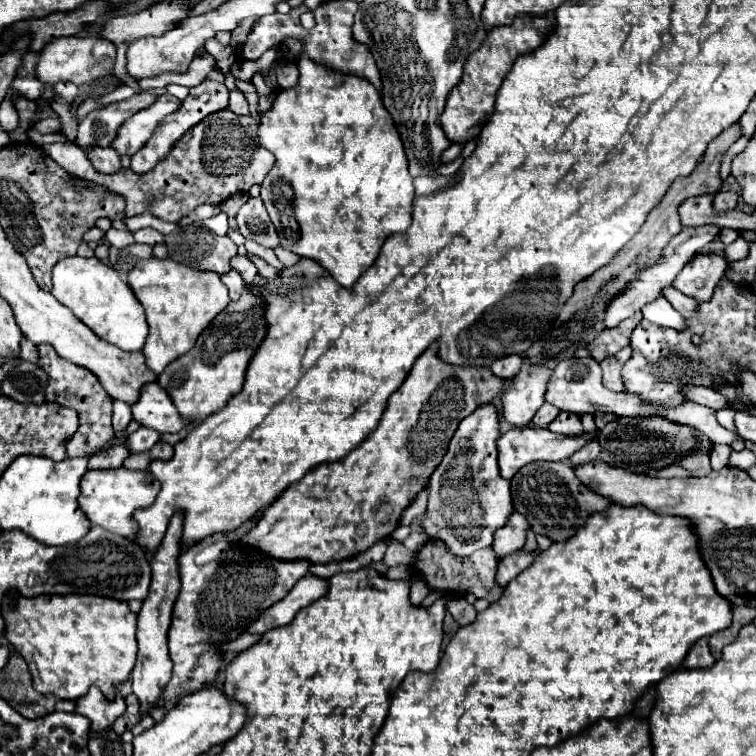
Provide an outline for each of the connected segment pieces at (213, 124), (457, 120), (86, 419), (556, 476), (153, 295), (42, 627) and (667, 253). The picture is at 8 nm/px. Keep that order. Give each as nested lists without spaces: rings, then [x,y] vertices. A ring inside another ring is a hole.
[[[229,109],[211,113],[207,119],[197,123],[191,131],[187,131],[173,145],[173,149],[167,153],[167,157],[163,161],[159,161],[151,171],[147,171],[143,175],[137,175],[129,169],[121,169],[113,175],[99,173],[91,167],[87,155],[71,141],[53,143],[43,149],[67,173],[71,173],[79,179],[99,183],[119,195],[125,195],[127,217],[145,213],[145,199],[153,197],[153,205],[151,205],[149,213],[157,219],[177,223],[181,217],[185,217],[195,207],[199,207],[203,203],[221,205],[231,195],[249,191],[251,185],[261,183],[267,177],[275,159],[265,147],[259,145],[257,129],[259,129],[259,123],[251,115],[239,117],[239,115],[231,113]]]
[[[549,13],[543,17],[519,15],[511,25],[493,27],[487,31],[487,37],[481,43],[481,47],[467,59],[463,67],[463,79],[449,93],[445,111],[441,113],[441,127],[453,143],[467,143],[481,133],[483,125],[487,123],[487,117],[493,113],[497,89],[501,87],[505,75],[511,71],[513,61],[519,55],[535,51],[543,43],[543,39],[551,35],[553,27],[555,27],[555,13]],[[541,31],[543,31],[543,39],[541,39]]]
[[[37,345],[39,351],[39,361],[37,365],[47,373],[49,383],[47,383],[47,401],[57,401],[59,405],[65,407],[75,407],[75,411],[79,413],[79,429],[73,435],[73,439],[67,443],[67,455],[73,457],[85,457],[85,455],[93,455],[97,451],[103,451],[107,447],[113,445],[113,431],[111,431],[111,407],[113,407],[113,399],[107,395],[107,391],[103,391],[101,383],[97,383],[95,375],[91,375],[91,371],[69,363],[67,359],[59,357],[57,351],[49,345]]]
[[[565,461],[549,467],[549,475],[533,475],[538,470],[538,463],[530,463],[523,467],[523,475],[515,475],[511,479],[511,495],[515,511],[527,515],[533,533],[541,533],[551,541],[569,539],[587,519],[587,515],[595,511],[605,511],[609,501],[587,489],[573,473],[573,467]]]
[[[143,259],[135,263],[127,281],[147,315],[149,337],[143,347],[143,355],[157,375],[179,355],[187,353],[195,345],[199,333],[229,303],[227,287],[223,287],[217,273],[191,269],[183,263],[175,263],[173,259]]]
[[[9,593],[3,599],[3,619],[5,619],[5,637],[21,653],[29,665],[33,677],[33,687],[39,693],[51,693],[57,699],[79,699],[87,695],[89,687],[99,687],[107,699],[115,697],[117,685],[123,683],[137,655],[135,641],[135,619],[137,615],[129,611],[127,603],[117,599],[103,599],[95,595],[37,595],[23,597]]]
[[[717,225],[683,227],[683,229],[681,229],[681,233],[679,233],[677,237],[673,237],[673,239],[667,243],[667,247],[663,249],[661,259],[659,259],[653,267],[643,269],[643,271],[641,271],[641,275],[639,275],[637,279],[633,279],[633,281],[627,285],[627,289],[625,289],[623,293],[615,295],[615,299],[613,299],[613,301],[607,305],[607,309],[605,309],[603,325],[605,325],[607,329],[617,327],[623,319],[627,319],[627,317],[635,315],[637,311],[641,311],[641,307],[643,307],[645,303],[649,303],[649,301],[657,299],[657,297],[661,295],[661,289],[673,283],[675,275],[683,269],[683,265],[685,265],[685,263],[689,263],[689,261],[691,261],[691,259],[693,259],[693,257],[695,257],[695,255],[697,255],[697,253],[699,253],[707,243],[709,243],[709,241],[713,241],[713,237],[717,237],[717,235],[719,235],[719,229],[721,229],[721,227],[717,227]]]

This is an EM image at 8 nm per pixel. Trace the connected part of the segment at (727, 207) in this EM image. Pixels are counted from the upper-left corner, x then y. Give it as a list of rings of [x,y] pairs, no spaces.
[[[719,191],[715,195],[715,211],[731,211],[737,205],[737,193],[735,191]]]

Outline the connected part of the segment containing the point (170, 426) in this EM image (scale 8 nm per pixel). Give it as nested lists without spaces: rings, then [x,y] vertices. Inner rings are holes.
[[[149,383],[147,387],[143,387],[139,401],[131,409],[135,421],[159,433],[179,433],[193,423],[193,419],[183,419],[179,415],[167,391],[157,383]]]

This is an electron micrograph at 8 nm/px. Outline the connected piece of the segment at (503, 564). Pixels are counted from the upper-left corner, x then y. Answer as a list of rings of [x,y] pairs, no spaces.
[[[517,551],[515,555],[509,555],[509,557],[503,557],[499,561],[499,567],[497,567],[497,575],[495,575],[495,581],[499,587],[505,587],[513,577],[517,577],[525,567],[531,565],[531,561],[535,561],[539,551],[533,551],[533,553],[523,553],[523,551]]]

